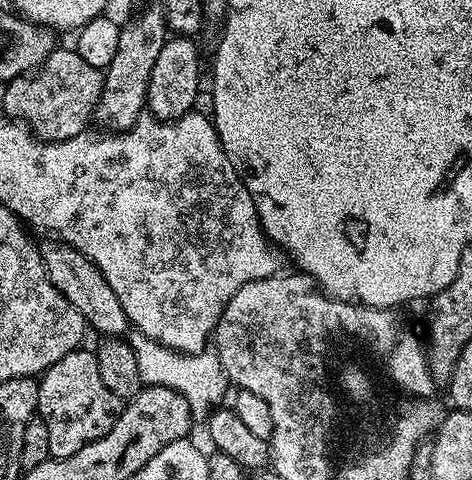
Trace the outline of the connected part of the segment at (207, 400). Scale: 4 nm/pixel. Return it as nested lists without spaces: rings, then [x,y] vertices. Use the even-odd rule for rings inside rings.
[[[133,333],[128,336],[128,343],[136,354],[137,369],[140,370],[144,386],[173,388],[180,392],[192,405],[194,410],[210,412],[225,395],[229,380],[224,373],[219,355],[211,349],[204,349],[196,355],[171,351],[168,347],[153,341],[144,335]]]

